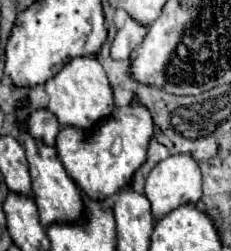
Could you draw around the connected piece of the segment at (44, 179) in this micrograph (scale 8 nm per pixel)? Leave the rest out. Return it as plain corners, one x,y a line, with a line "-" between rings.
24,122
16,124
18,130
18,142
24,146
26,150
26,160
28,160
28,170
30,170
30,178
32,178
32,192
34,192
34,200
40,212
40,222
44,226
50,226
54,222
74,222
82,216
82,194
78,190
78,186
74,184
74,180
68,176
66,168
60,164
58,152
56,148
46,146
40,140
34,140
32,134
28,132

